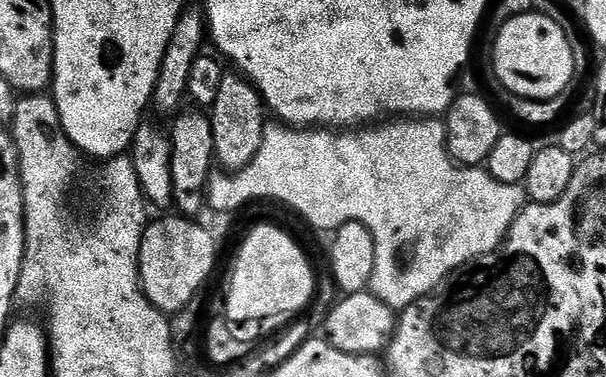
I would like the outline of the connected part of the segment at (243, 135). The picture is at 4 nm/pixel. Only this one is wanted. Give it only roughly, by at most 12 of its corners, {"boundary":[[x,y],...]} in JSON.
{"boundary":[[225,73],[210,108],[214,159],[242,170],[258,153],[266,108],[253,83]]}

